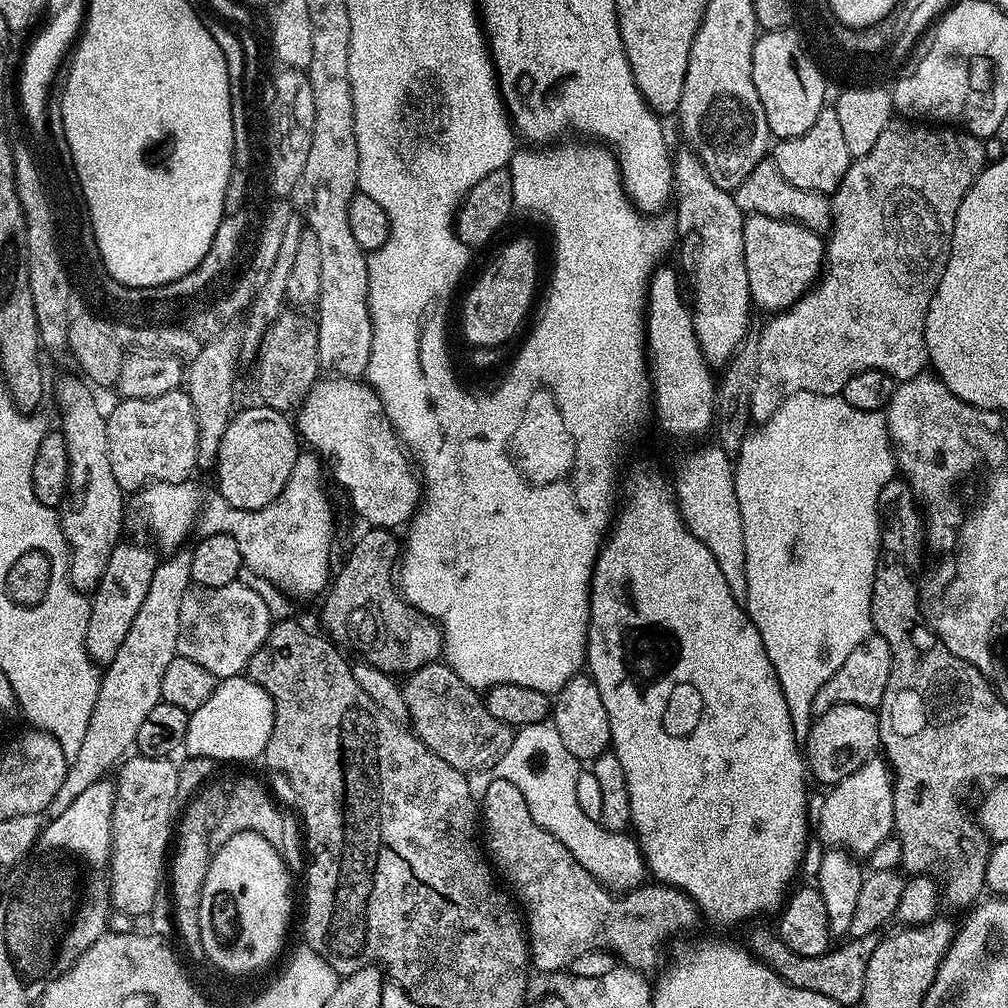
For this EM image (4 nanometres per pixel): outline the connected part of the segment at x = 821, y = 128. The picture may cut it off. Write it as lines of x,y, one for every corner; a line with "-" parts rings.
825,106
821,110
818,118
814,118
814,126
810,126
806,134
798,134
789,140
776,140
770,158
776,163
776,169
780,171
782,178
786,178
786,182
807,192
825,194
835,192
854,159
846,150
842,126
838,123
838,114
832,106

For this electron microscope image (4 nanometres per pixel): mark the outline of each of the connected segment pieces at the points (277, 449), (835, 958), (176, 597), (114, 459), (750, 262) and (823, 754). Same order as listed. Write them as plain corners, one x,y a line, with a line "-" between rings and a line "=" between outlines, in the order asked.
265,406
244,408
235,413
222,434
214,473
220,487
219,499
238,510
262,510
282,494
290,470
302,451
293,421
285,413
=
756,928
752,932
752,937
746,941
752,955
761,960
767,968
774,969
791,988
826,994
826,998
834,998
834,1002
842,1006
859,1005
863,1001
866,966
874,954
877,943
875,935
857,936
829,947
821,956
803,956
781,942
779,935
773,929
771,932
768,928
=
177,550
165,555
154,570
154,578
150,578
150,590
146,590
146,599
134,622
130,622
130,631
126,638
122,638
122,646
118,646
118,654
108,661
100,678
98,698
94,702
94,710
90,714
90,726
86,726
86,738
82,738
82,747
73,760
68,761
66,778
62,778
62,786
58,786
58,794
50,802
47,811
55,814
66,810
82,790
94,786
99,780
105,779
133,751
138,730
145,721
146,714
161,702
162,676
166,666
177,656
176,643
178,642
179,610
183,595
192,584
192,554
188,550
=
187,391
167,392
158,398
142,398
141,400
121,399
120,405
111,413
107,413
106,438
110,454
110,470
125,493
132,494
157,480
171,484
183,484
189,479
191,472
197,471
196,455
198,454
198,422
194,418
194,406
190,402
=
745,215
742,230
746,278
750,282
752,304
765,308
768,314
783,312
820,279
826,259
826,244
821,233
794,220
769,216
=
839,704
830,710
819,713
812,721
812,729
808,731
808,739
803,741
802,752
806,757
806,768
818,783
831,786
842,782
854,770
862,767
867,760
873,759
880,748
880,717
873,709
853,704

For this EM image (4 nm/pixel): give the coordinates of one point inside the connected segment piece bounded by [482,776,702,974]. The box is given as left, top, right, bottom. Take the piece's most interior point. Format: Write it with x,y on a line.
568,913

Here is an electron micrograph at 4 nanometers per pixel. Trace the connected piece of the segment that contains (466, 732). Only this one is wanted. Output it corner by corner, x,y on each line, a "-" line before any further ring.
444,662
420,667
405,680
402,691
411,729
428,749
465,774
495,769
513,745
516,732
488,712
485,699
477,689
462,682

